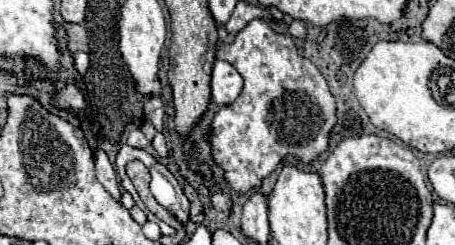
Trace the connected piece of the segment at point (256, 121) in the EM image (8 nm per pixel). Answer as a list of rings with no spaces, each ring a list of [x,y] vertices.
[[[252,19],[230,45],[222,45],[216,51],[216,59],[224,59],[236,67],[244,77],[244,89],[240,97],[220,109],[212,121],[212,155],[214,161],[224,169],[230,187],[238,193],[246,193],[252,187],[260,187],[262,179],[268,177],[276,165],[290,153],[300,157],[304,163],[316,159],[324,149],[328,149],[328,135],[336,123],[336,103],[328,91],[324,75],[316,69],[310,59],[298,55],[290,35],[280,35],[264,19]]]

